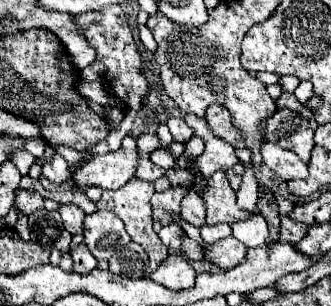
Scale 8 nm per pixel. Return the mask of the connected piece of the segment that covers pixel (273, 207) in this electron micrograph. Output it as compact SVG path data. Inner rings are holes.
M259 199L257 201L257 211L265 217L265 221L269 225L269 239L267 239L267 247L269 247L271 243L277 241L277 223L279 223L277 203L265 203L265 199Z

